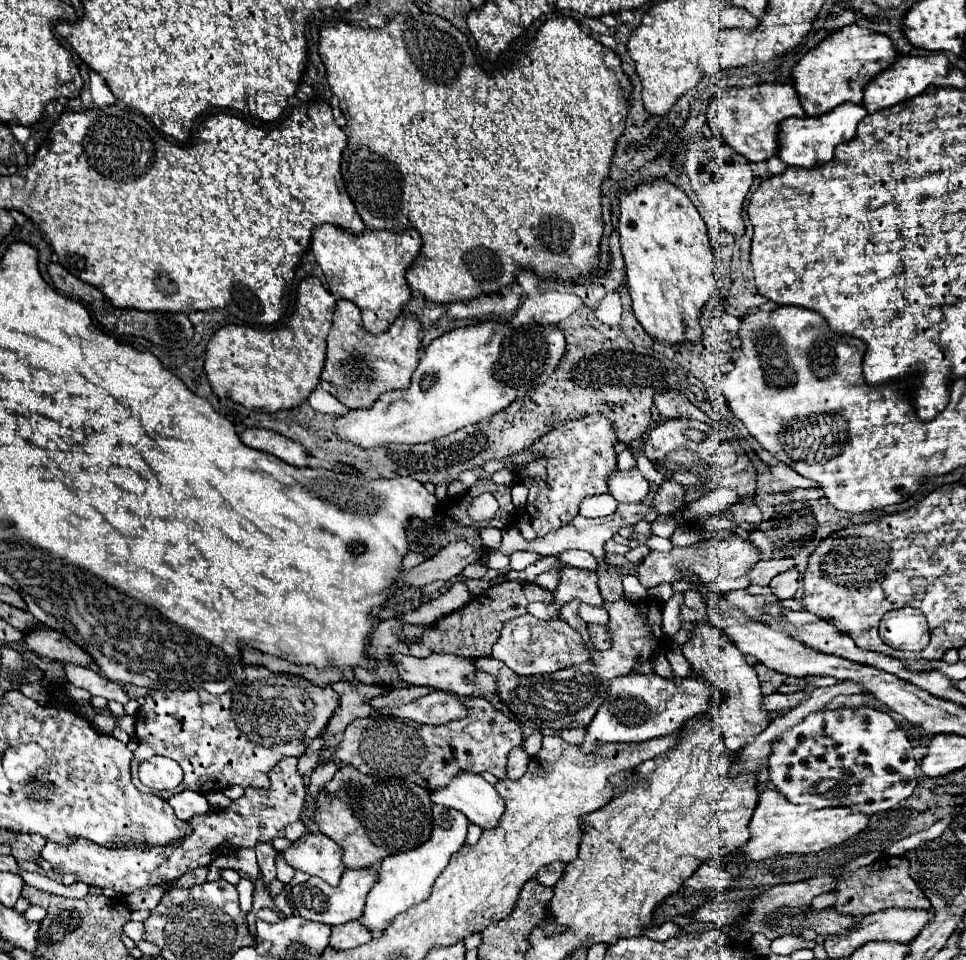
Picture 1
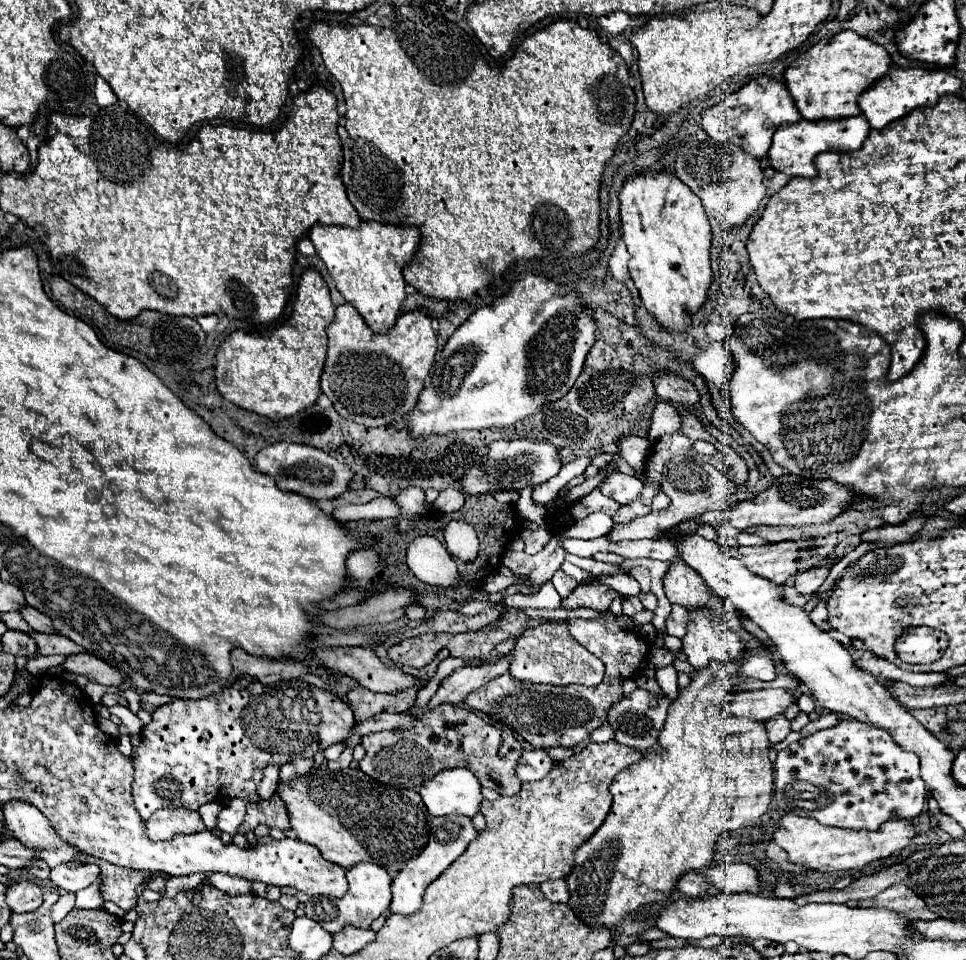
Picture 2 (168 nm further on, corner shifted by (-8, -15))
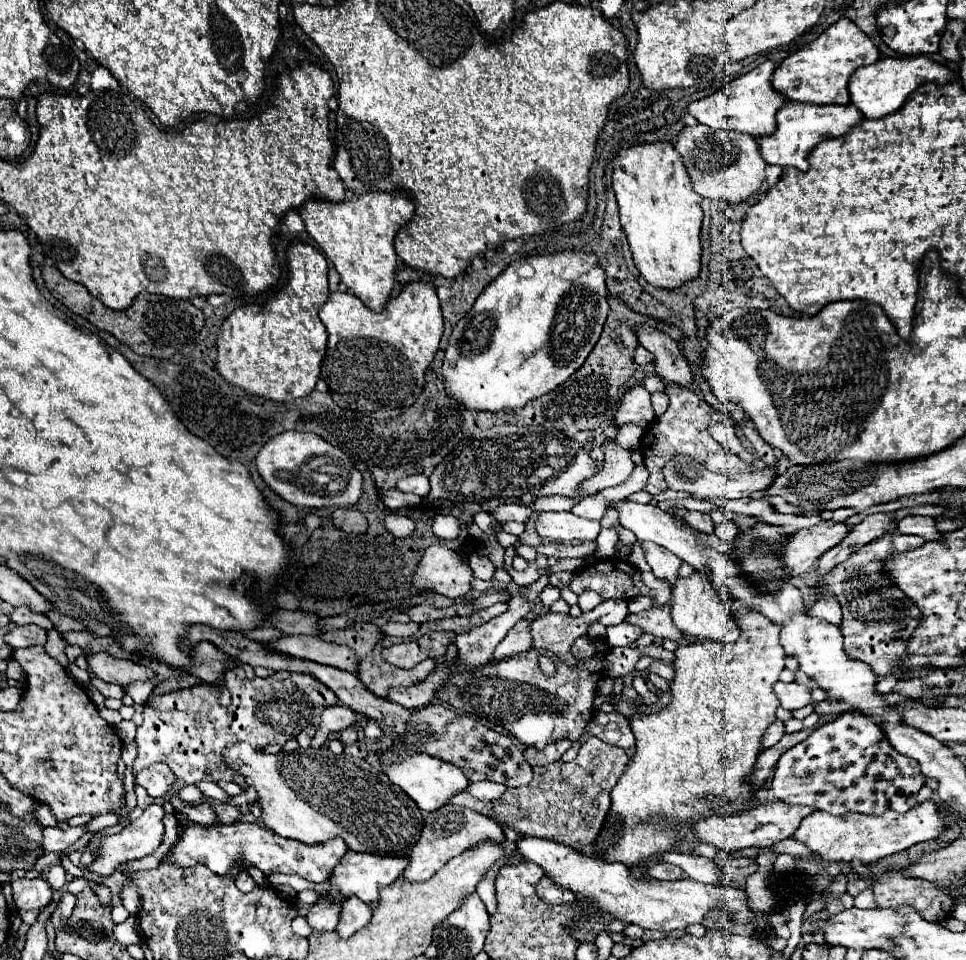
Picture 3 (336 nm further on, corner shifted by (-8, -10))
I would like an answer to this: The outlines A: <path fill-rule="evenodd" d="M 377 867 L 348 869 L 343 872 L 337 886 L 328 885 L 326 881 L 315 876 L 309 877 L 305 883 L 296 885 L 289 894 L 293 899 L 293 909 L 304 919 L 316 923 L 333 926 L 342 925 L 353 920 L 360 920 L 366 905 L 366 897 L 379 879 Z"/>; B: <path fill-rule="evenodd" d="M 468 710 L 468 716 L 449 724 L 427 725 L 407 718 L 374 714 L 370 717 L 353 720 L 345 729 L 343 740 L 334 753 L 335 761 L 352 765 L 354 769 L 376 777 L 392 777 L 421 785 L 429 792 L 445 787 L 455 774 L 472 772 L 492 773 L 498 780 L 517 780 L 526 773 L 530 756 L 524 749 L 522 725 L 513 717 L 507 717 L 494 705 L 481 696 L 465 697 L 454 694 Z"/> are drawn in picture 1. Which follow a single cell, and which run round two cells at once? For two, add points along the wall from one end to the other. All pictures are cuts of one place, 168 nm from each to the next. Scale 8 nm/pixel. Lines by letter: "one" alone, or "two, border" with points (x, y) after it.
A: one
B: two, border (522, 744), (513, 747), (507, 753), (506, 777)

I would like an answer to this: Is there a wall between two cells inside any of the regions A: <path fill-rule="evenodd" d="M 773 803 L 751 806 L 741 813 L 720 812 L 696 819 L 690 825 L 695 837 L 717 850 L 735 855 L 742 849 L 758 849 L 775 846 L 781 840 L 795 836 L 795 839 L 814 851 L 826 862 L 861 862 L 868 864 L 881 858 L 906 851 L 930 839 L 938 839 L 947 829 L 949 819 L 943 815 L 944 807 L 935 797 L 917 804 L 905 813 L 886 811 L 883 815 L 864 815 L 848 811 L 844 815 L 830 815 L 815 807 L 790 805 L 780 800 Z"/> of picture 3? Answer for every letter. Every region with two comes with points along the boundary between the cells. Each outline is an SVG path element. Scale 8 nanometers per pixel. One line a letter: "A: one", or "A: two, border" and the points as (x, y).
A: two, border (815, 811), (808, 814), (799, 823), (794, 835)

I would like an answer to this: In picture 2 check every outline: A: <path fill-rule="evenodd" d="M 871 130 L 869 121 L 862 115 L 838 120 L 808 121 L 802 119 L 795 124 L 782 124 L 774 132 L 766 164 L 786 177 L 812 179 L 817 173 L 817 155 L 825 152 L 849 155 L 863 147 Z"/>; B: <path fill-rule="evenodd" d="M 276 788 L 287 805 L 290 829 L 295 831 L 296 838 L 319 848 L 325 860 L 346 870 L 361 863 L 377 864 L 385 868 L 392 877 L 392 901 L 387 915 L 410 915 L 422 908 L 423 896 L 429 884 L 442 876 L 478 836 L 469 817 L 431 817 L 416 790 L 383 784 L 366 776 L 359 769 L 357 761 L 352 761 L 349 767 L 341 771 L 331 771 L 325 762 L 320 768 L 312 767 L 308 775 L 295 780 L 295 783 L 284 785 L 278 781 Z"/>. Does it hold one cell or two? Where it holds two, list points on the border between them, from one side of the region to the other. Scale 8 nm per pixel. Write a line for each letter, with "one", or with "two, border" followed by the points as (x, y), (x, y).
A: one
B: two, border (432, 817), (428, 842), (424, 846), (424, 850), (412, 857), (397, 872), (393, 879)

